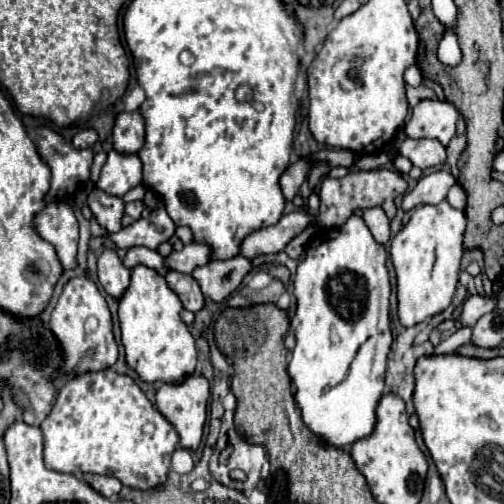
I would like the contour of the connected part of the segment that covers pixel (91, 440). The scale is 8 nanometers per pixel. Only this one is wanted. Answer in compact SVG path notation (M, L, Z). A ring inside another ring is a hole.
M111 369L89 371L73 377L57 393L51 413L41 423L41 431L45 437L43 457L47 469L71 475L111 475L117 477L125 487L135 489L151 489L151 485L159 485L159 481L165 481L171 465L171 455L179 445L179 435L175 433L175 427L149 403L139 385L129 375L119 375Z

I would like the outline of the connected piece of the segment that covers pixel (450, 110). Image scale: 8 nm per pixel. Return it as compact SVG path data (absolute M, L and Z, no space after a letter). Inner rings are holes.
M423 99L413 107L411 121L405 125L405 135L409 139L437 139L443 147L455 137L455 125L459 111L455 105L439 99Z

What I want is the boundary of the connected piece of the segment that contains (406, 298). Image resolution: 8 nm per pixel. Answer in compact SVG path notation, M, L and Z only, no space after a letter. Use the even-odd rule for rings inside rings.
M447 201L439 205L421 205L411 215L407 225L393 237L391 241L391 261L397 275L397 313L403 327L413 327L443 309L449 307L457 279L459 279L459 263L463 255L463 231L465 231L465 213L453 209ZM435 251L437 253L437 271L435 267Z

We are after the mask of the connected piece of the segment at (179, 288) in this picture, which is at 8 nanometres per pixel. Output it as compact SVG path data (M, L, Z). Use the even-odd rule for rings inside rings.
M169 271L169 273L165 275L165 279L167 279L169 287L179 295L179 299L181 299L181 303L183 303L183 307L185 307L187 311L197 313L199 309L203 309L205 297L203 297L203 293L201 293L199 283L197 283L191 275Z

